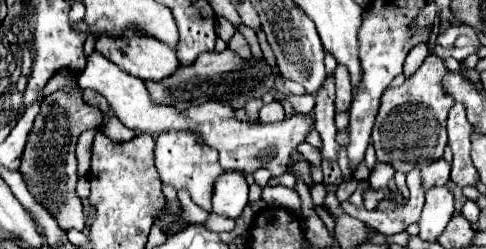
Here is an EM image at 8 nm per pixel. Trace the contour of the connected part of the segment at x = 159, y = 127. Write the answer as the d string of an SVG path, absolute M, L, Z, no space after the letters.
M93 52L87 58L87 68L77 78L79 86L93 88L99 92L109 108L113 108L115 116L131 130L143 132L143 134L159 134L167 130L191 130L197 136L203 138L203 142L219 152L219 164L225 170L239 170L245 174L251 174L257 168L267 168L273 178L279 178L285 174L287 160L291 156L291 150L301 144L309 132L309 126L313 124L313 118L293 116L285 122L275 124L245 124L233 118L233 108L229 104L219 102L205 102L201 106L177 110L169 104L153 104L149 100L149 92L145 88L145 82L125 74L121 68L117 68L111 60L107 60L103 54Z

